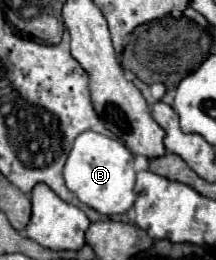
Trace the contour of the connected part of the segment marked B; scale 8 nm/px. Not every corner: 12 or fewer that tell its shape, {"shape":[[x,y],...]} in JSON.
{"shape":[[83,131],[63,179],[103,215],[127,213],[137,195],[133,153]]}

